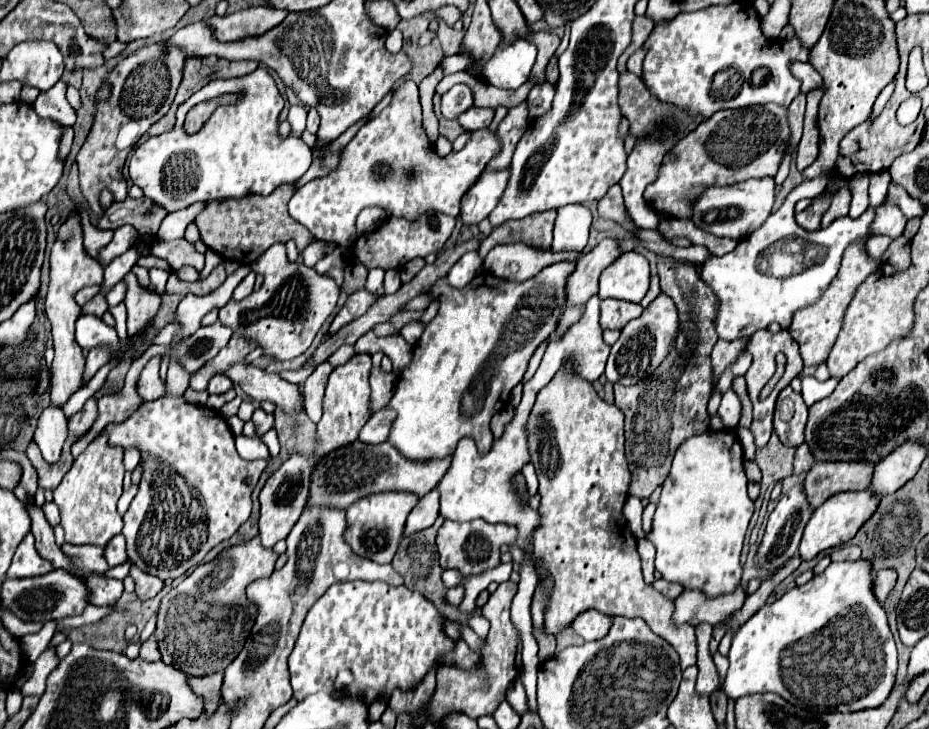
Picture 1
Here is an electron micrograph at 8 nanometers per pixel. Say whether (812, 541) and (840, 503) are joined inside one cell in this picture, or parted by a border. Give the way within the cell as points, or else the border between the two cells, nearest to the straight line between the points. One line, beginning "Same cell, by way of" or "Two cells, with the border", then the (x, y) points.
Same cell, by way of (826, 522)

